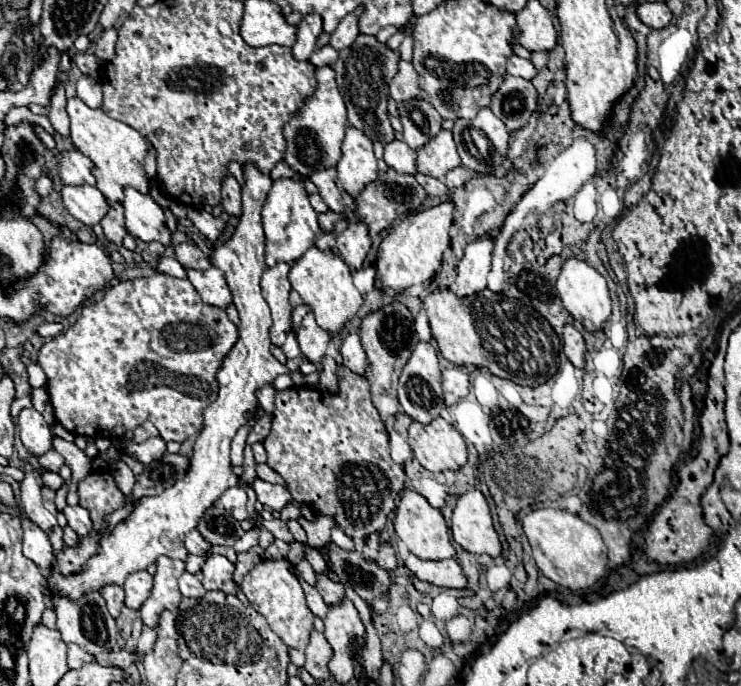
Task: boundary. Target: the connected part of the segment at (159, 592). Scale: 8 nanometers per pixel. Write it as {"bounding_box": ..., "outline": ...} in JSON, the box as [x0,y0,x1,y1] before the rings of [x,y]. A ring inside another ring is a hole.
{"bounding_box":[140,557,184,627],"outline":[[[160,557],[156,561],[158,571],[154,575],[154,587],[150,597],[140,607],[140,617],[146,627],[154,627],[162,615],[162,611],[178,609],[182,599],[178,591],[178,577],[184,573],[184,563],[170,557]]]}

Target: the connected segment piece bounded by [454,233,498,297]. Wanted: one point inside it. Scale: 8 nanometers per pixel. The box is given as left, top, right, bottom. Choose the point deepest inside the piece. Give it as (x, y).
(472, 270)

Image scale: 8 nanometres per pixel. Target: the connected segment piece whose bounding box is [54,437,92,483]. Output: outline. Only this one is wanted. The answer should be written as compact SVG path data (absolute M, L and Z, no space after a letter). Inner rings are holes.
M56 437L54 449L66 459L66 465L72 469L72 483L82 481L82 477L86 477L86 473L92 471L92 459L82 449L78 449L72 441Z

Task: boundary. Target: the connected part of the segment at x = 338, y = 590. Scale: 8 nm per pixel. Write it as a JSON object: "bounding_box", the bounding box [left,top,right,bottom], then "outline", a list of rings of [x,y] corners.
{"bounding_box":[316,575,346,605],"outline":[[[318,575],[318,585],[316,587],[318,587],[318,591],[322,593],[322,597],[328,605],[340,605],[340,601],[346,597],[344,587],[340,583],[330,581],[326,575]]]}

